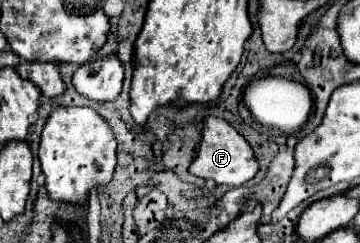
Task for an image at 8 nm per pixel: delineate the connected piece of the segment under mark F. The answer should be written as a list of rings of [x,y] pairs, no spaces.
[[[207,116],[201,130],[201,144],[197,148],[197,156],[193,158],[189,172],[207,180],[213,180],[215,184],[229,184],[229,186],[241,186],[249,182],[259,170],[257,160],[253,158],[253,150],[247,144],[247,140],[223,118]]]

